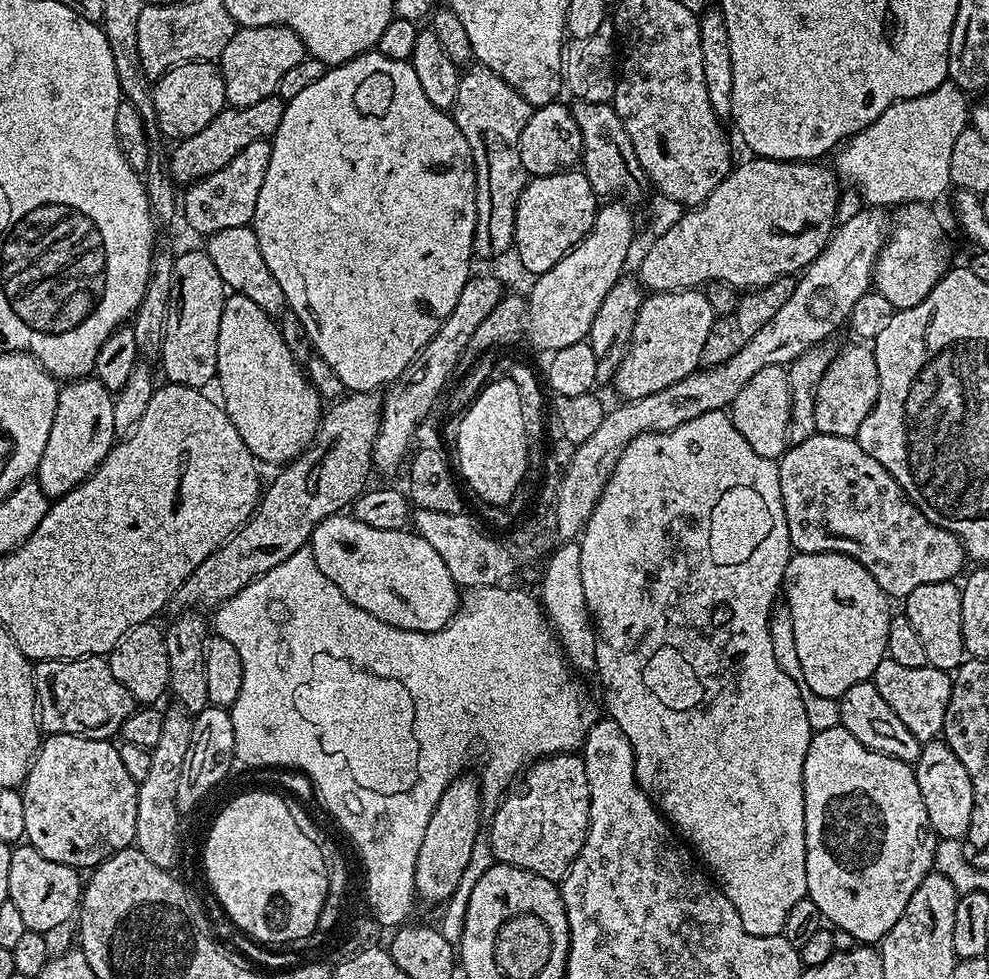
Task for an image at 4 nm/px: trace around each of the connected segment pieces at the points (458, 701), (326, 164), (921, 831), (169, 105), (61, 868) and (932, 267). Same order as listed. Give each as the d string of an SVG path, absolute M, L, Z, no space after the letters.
M311 547L300 548L282 566L274 566L266 574L262 574L254 582L250 582L234 598L219 605L215 609L215 635L226 638L234 650L238 650L238 658L242 658L242 690L230 709L234 722L235 759L252 768L264 768L273 764L276 768L297 768L308 775L310 783L316 787L316 796L324 803L327 814L333 821L343 824L352 836L360 842L360 848L366 856L366 864L370 868L370 886L372 886L372 902L376 906L376 914L386 928L396 928L403 925L409 916L416 895L414 888L414 868L417 865L418 849L422 846L422 837L426 834L427 823L438 806L438 800L446 790L451 780L465 771L468 763L480 767L480 798L483 807L495 809L502 797L513 787L512 779L532 767L537 760L551 756L557 752L576 752L588 737L588 731L593 728L598 719L596 704L588 697L588 692L572 677L573 669L566 663L566 657L549 623L541 601L523 592L520 588L504 588L508 586L493 586L490 588L470 588L463 593L463 611L457 614L442 630L433 632L415 632L402 630L374 618L374 614L366 614L322 570L318 570L318 562L314 562Z
M364 52L344 64L329 67L313 82L284 105L282 123L271 141L270 166L266 166L266 178L258 194L258 206L254 210L251 228L256 231L262 258L274 274L274 282L282 286L284 303L305 327L315 355L320 356L338 378L342 378L348 392L375 392L401 379L412 365L412 359L434 338L444 319L454 310L462 294L462 286L473 275L474 226L476 225L476 167L472 151L458 130L455 120L445 109L434 106L418 83L407 60L386 58L381 52Z
M835 727L815 733L810 742L810 750L806 750L806 762L802 766L804 786L804 809L806 810L806 886L808 887L807 899L818 906L821 917L833 929L841 928L846 934L854 934L854 938L861 945L872 946L883 940L884 936L902 918L902 910L906 910L906 902L914 895L914 890L933 871L936 862L936 845L938 837L930 826L930 818L926 814L926 802L922 802L922 790L918 790L916 769L911 764L902 762L893 756L870 750L850 734L850 730Z
M191 60L189 64L179 64L171 68L165 76L159 77L151 89L156 124L161 133L172 142L190 138L190 134L198 134L209 122L226 107L224 83L219 67L212 62Z
M24 842L12 848L8 900L14 902L14 907L20 912L29 932L52 934L55 928L62 927L71 916L73 919L77 915L82 895L80 876L77 869L62 862L50 862L50 858L42 858L38 850Z
M908 203L895 212L894 228L889 231L873 272L873 287L897 310L912 309L922 302L949 269L944 228L931 205Z

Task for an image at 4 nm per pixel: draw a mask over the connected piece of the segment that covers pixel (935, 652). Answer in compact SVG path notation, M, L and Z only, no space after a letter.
M951 580L946 582L926 582L926 586L918 586L918 590L910 590L910 594L903 597L902 614L914 626L922 647L926 650L926 658L929 665L949 674L955 673L956 669L964 663L966 653L964 651L964 639L962 638L962 598L960 588Z

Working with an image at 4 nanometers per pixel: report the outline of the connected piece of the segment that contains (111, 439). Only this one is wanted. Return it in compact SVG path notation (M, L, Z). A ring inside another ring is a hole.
M95 378L65 383L58 394L58 410L54 410L54 426L42 462L38 462L34 477L41 490L50 498L65 496L74 490L110 454L118 437L114 430L114 396Z

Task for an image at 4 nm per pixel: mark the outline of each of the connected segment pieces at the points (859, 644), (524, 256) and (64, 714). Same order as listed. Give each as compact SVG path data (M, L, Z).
M796 552L788 559L782 596L789 604L790 618L794 622L795 649L802 664L802 684L807 691L839 701L850 686L858 686L863 680L871 681L874 670L878 670L878 662L886 659L886 634L890 634L888 623L892 621L894 609L888 605L890 597L874 582L874 574L870 574L862 562L837 552Z
M565 170L549 176L531 177L516 203L512 239L514 253L520 259L521 266L529 272L529 277L541 276L562 262L564 255L591 232L597 211L596 191L584 177L583 171Z
M83 656L80 660L42 660L35 665L36 707L45 733L65 732L82 738L112 740L122 722L130 718L138 705L136 699L110 674L103 656Z

